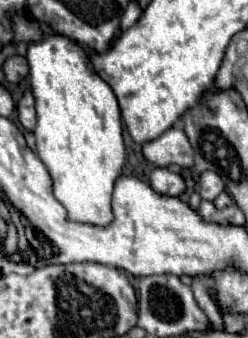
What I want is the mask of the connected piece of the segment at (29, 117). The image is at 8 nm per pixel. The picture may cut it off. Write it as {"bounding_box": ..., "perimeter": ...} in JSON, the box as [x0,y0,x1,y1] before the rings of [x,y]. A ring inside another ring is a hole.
{"bounding_box":[17,91,37,131],"perimeter":[[[27,91],[21,101],[17,103],[17,113],[19,113],[19,121],[27,131],[33,131],[37,123],[37,116],[35,110],[35,99],[31,95],[31,91]]]}

